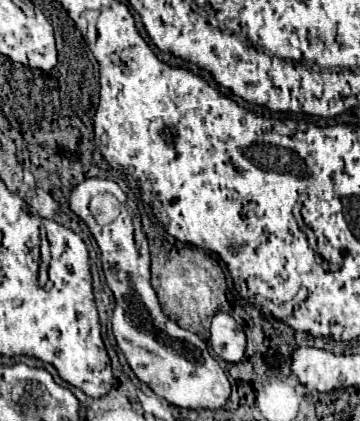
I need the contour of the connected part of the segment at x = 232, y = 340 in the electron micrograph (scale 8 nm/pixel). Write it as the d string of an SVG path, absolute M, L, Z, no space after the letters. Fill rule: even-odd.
M218 312L210 324L210 344L218 358L226 362L240 362L246 350L246 336L232 316Z

